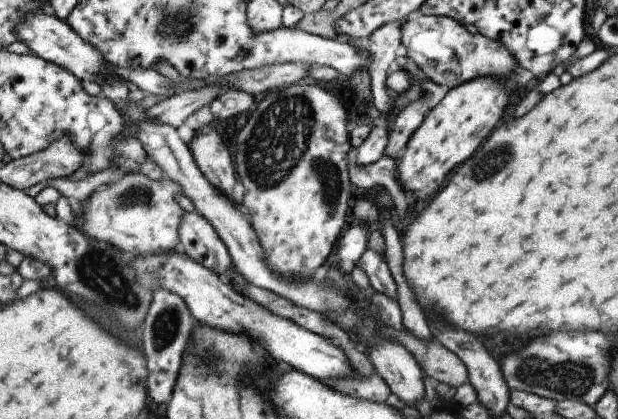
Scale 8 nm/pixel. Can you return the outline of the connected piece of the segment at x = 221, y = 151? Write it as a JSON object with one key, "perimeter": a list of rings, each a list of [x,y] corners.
{"perimeter":[[[216,130],[207,133],[196,133],[188,146],[193,152],[205,177],[225,195],[233,197],[233,187],[237,183],[236,163]]]}

